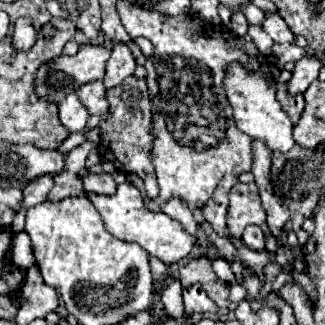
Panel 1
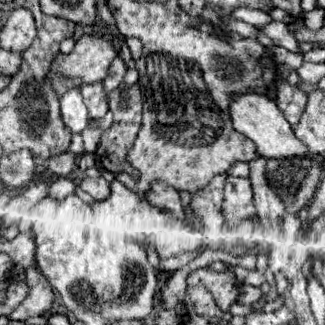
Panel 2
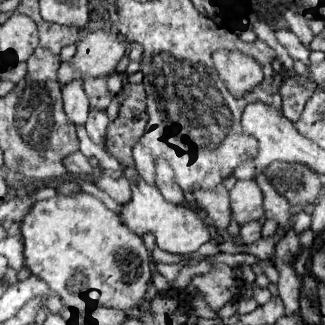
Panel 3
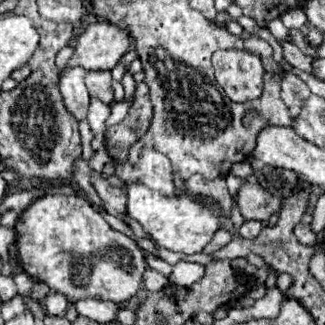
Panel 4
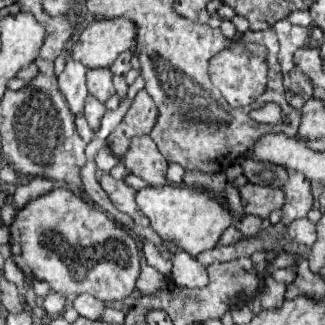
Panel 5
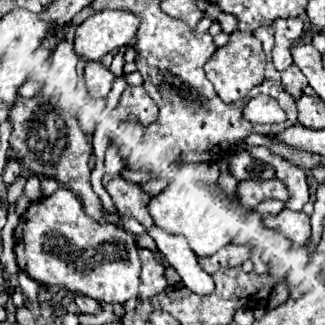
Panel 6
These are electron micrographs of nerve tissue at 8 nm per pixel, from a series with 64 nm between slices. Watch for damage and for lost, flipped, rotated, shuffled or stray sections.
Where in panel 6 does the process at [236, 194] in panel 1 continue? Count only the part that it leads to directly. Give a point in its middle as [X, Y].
[252, 193]

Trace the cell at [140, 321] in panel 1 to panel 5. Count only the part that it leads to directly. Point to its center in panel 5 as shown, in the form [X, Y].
[89, 307]

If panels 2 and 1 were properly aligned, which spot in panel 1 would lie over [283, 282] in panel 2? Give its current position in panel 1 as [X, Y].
[279, 277]

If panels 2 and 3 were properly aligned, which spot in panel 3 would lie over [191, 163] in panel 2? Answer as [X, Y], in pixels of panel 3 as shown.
[199, 170]

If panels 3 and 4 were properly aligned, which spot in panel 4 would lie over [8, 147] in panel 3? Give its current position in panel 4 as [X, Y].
[5, 143]

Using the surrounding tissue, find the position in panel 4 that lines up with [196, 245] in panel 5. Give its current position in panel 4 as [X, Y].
[195, 245]

